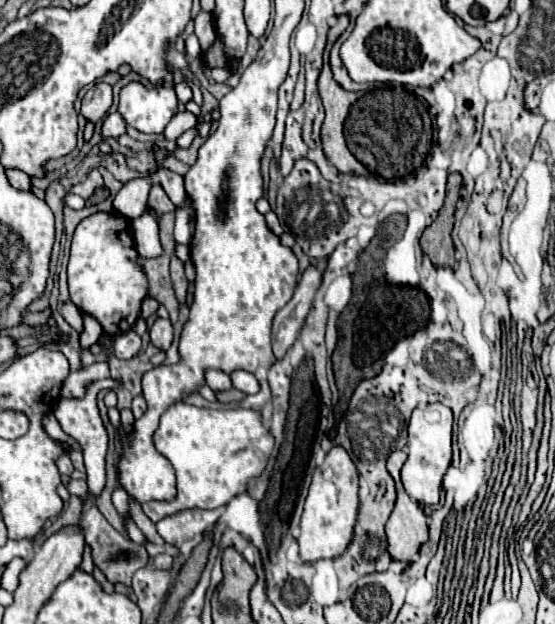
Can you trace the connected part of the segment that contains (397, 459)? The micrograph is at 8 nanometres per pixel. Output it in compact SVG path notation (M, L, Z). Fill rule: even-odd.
M394 451L394 453L390 453L390 457L388 457L388 471L392 475L400 473L404 461L406 461L406 451Z

